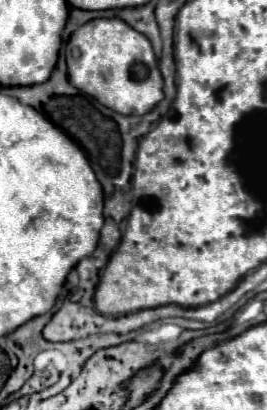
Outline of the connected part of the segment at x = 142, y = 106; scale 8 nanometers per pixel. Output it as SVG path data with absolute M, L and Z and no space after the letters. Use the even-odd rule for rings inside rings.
M95 18L77 28L65 48L69 82L119 114L147 114L163 100L163 78L151 42L119 18Z

